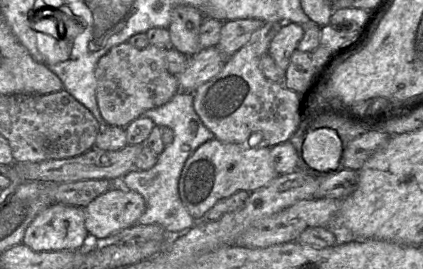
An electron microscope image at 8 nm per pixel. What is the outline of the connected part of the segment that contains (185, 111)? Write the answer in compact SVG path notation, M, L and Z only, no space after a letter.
M179 91L166 104L147 110L141 115L151 119L159 127L170 128L173 131L173 141L157 155L156 163L152 168L144 171L133 168L120 178L119 186L135 191L145 199L146 208L137 223L143 225L159 224L170 235L183 232L196 223L180 201L178 180L185 161L200 145L215 138L195 113L192 93Z

